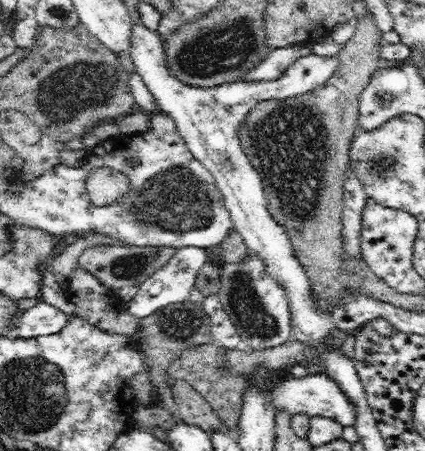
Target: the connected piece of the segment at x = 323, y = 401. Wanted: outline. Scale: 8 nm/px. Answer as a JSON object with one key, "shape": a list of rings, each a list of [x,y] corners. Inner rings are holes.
{"shape":[[[325,372],[310,374],[303,378],[295,378],[287,373],[281,374],[271,389],[271,400],[274,410],[284,409],[292,416],[294,413],[304,413],[309,417],[325,416],[342,426],[356,424],[356,407],[342,388]]]}

